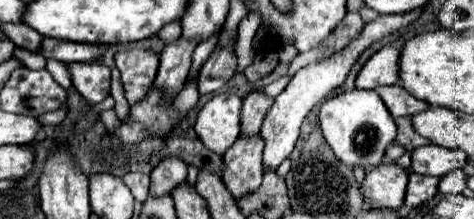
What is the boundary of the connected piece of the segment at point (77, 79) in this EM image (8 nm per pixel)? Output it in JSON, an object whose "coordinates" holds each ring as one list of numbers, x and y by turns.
{"coordinates":[[65,63,75,89,91,103,101,103,109,97,111,71,103,63]]}

